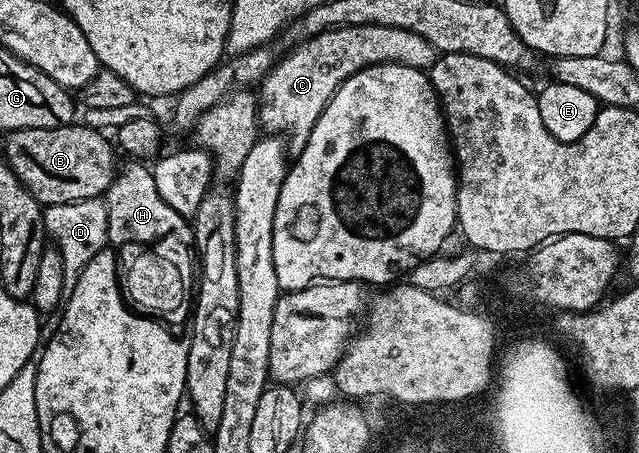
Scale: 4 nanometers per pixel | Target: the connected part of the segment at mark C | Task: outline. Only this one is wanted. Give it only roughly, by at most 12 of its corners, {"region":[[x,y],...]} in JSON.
{"region":[[382,24],[293,45],[258,86],[259,129],[304,151],[336,89],[371,66],[438,52]]}

